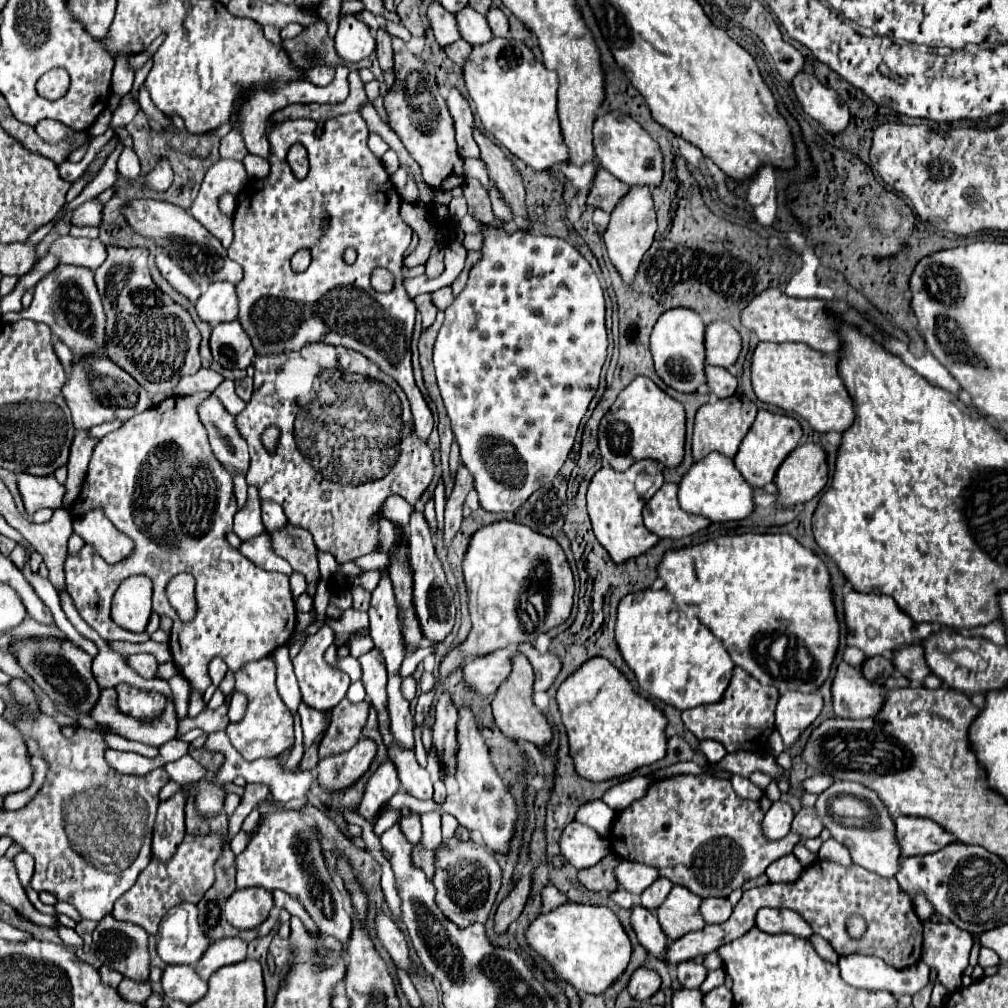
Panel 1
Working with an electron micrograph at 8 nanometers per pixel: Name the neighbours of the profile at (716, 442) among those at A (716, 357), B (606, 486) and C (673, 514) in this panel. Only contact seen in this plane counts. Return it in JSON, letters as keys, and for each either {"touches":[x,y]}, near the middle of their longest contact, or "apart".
{"A":"apart","B":"apart","C":"apart"}

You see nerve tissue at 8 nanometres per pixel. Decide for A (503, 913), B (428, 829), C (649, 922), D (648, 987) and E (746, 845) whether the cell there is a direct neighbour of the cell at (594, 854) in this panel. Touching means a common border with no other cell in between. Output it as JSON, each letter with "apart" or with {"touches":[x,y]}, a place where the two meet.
{"A":"apart","B":"apart","C":"apart","D":"apart","E":{"touches":[610,844]}}

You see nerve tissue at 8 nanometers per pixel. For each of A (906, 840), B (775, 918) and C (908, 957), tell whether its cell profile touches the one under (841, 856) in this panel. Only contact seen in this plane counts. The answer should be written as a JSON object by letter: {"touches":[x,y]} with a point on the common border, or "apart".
{"A":"apart","B":"apart","C":{"touches":[835,862]}}

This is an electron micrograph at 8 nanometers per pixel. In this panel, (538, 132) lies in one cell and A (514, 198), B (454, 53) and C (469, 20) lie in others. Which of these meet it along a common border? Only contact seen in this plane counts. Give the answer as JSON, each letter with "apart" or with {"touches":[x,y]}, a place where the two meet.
{"A":{"touches":[498,143]},"B":{"touches":[467,55]},"C":{"touches":[484,42]}}

